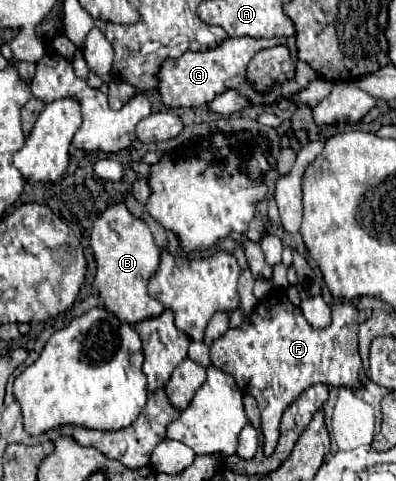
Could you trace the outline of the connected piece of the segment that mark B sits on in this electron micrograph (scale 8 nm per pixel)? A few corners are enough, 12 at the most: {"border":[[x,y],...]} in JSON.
{"border":[[123,203],[93,223],[93,285],[129,325],[159,317],[147,283],[161,257]]}

